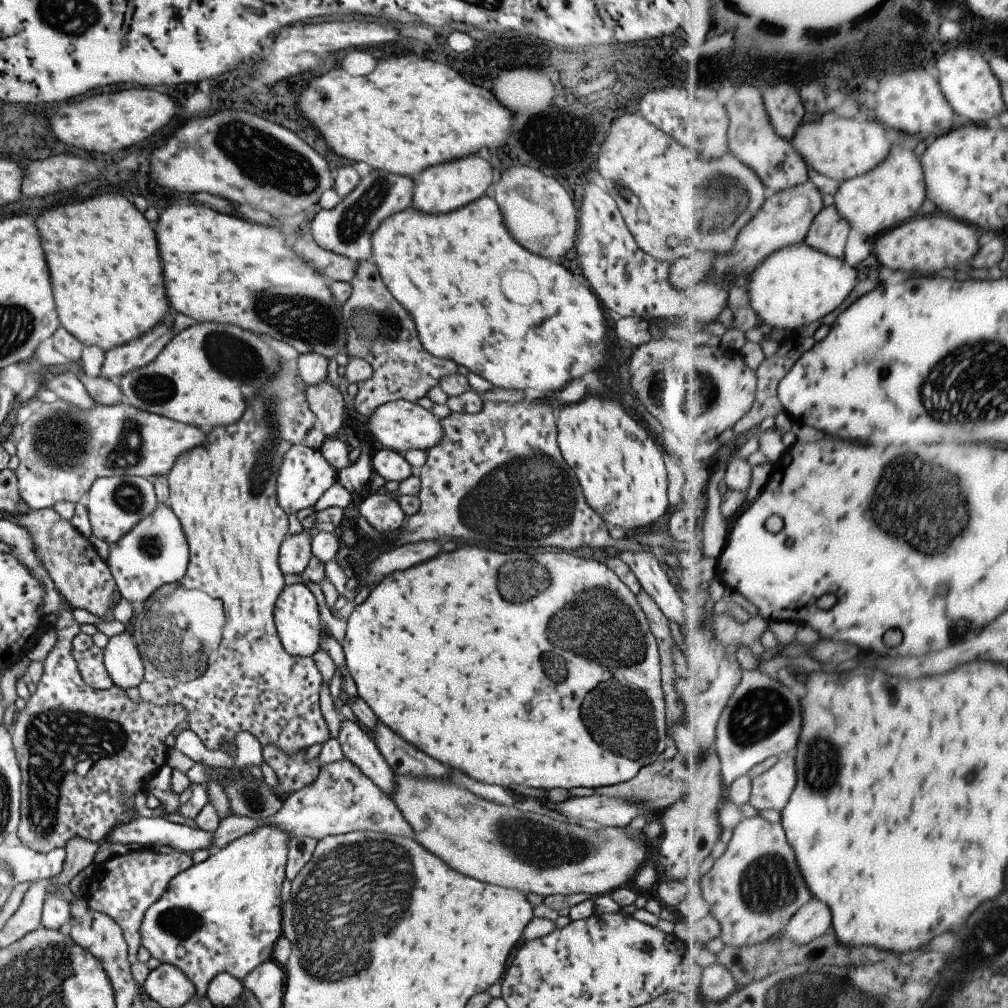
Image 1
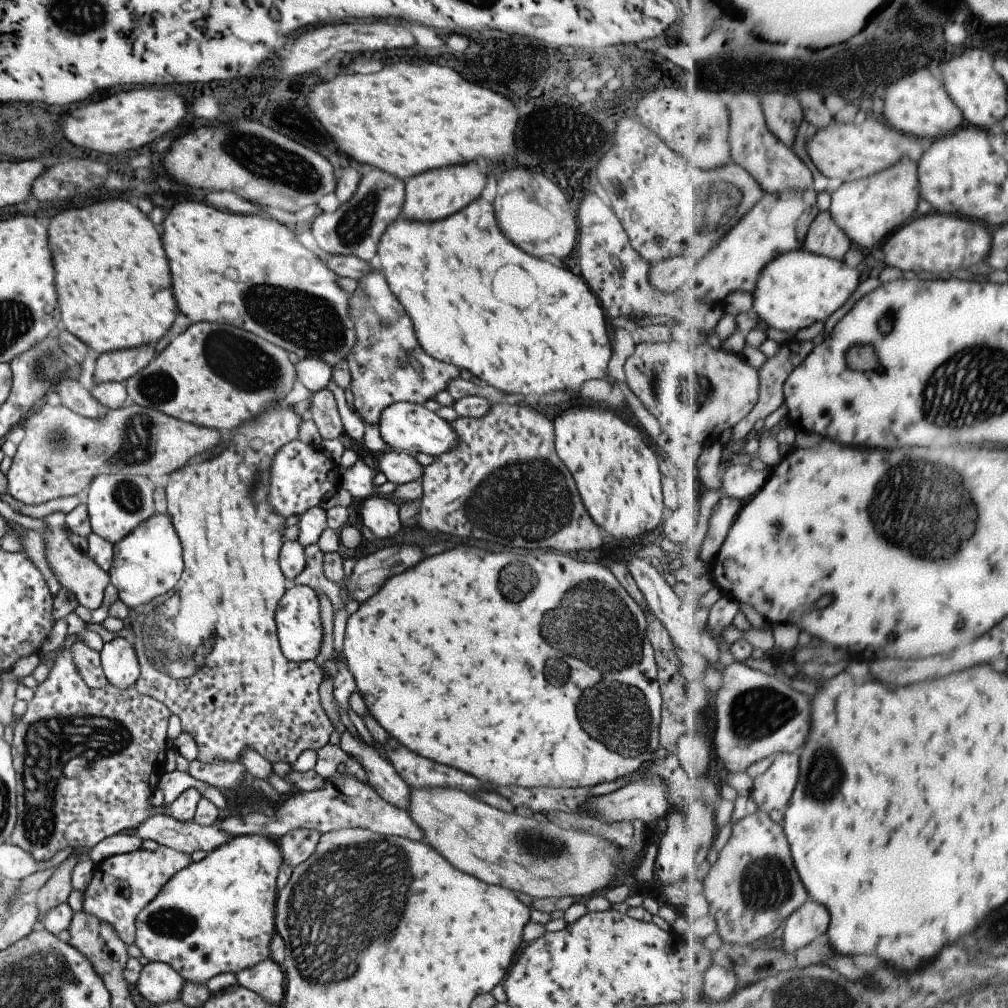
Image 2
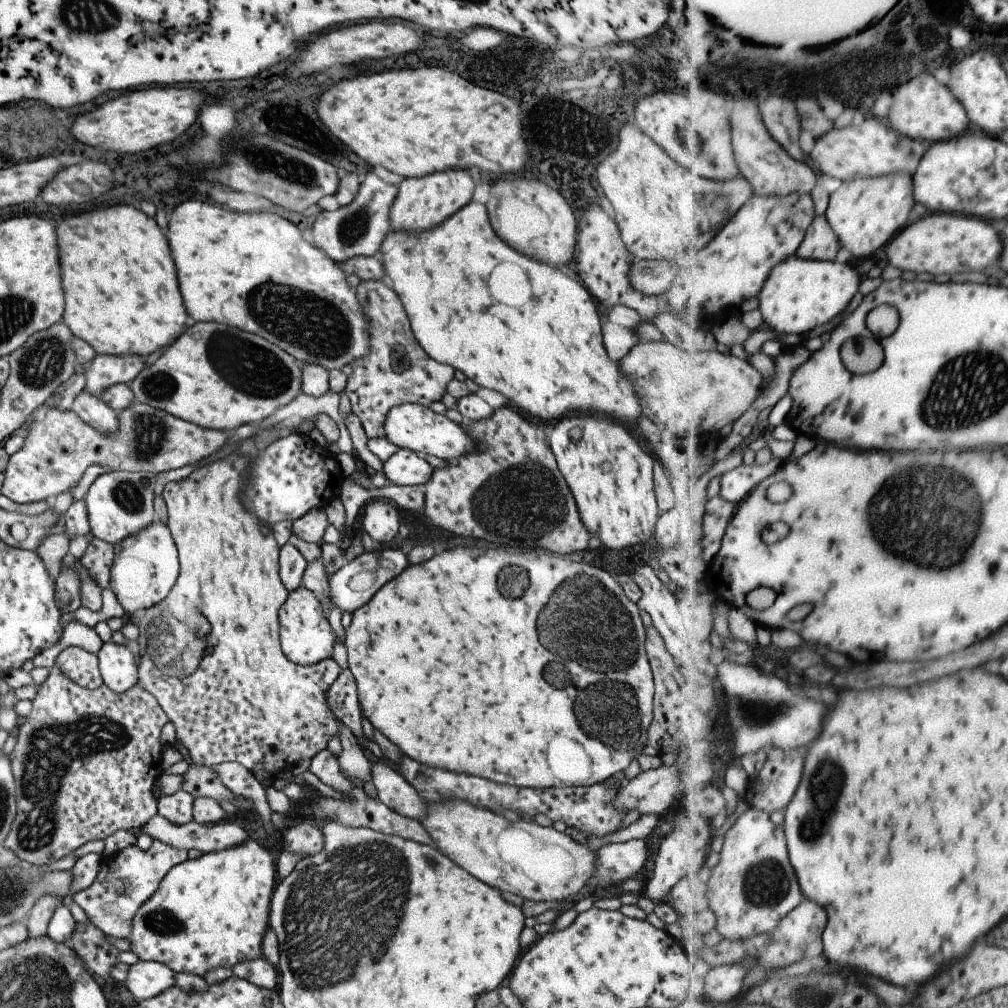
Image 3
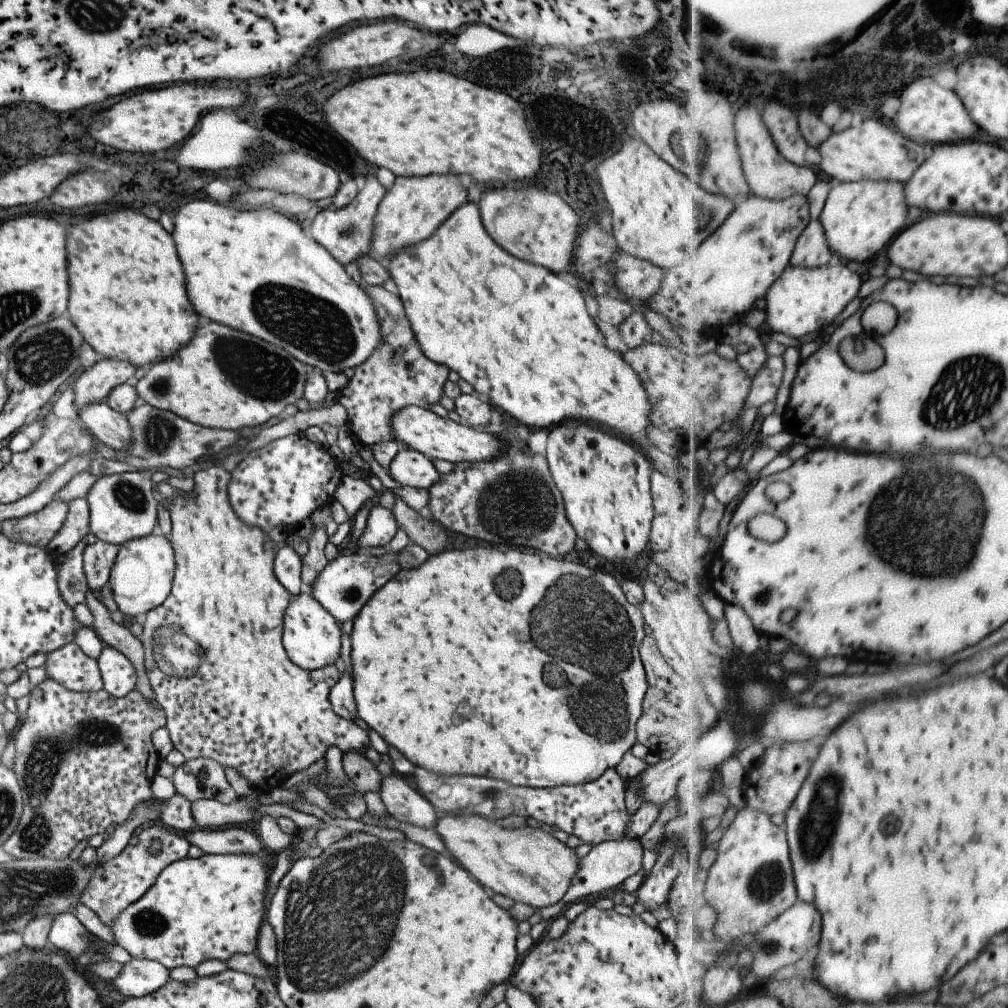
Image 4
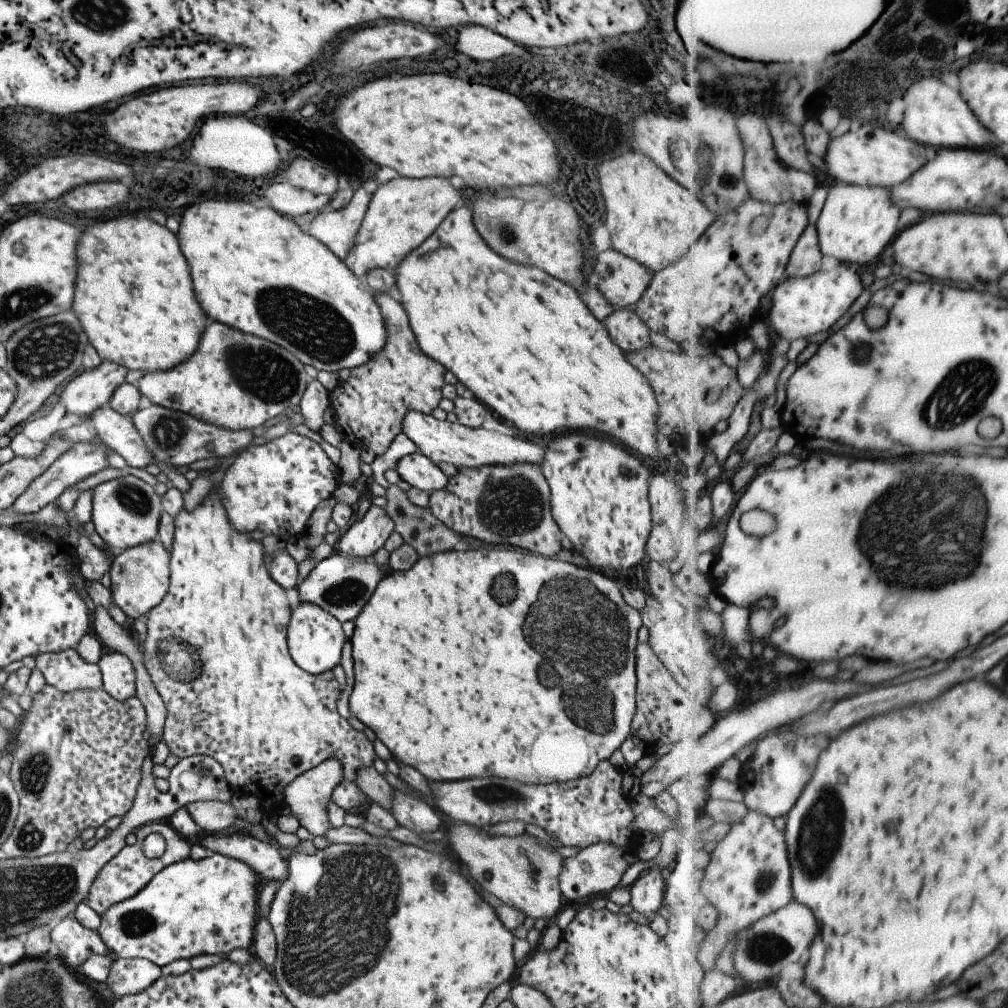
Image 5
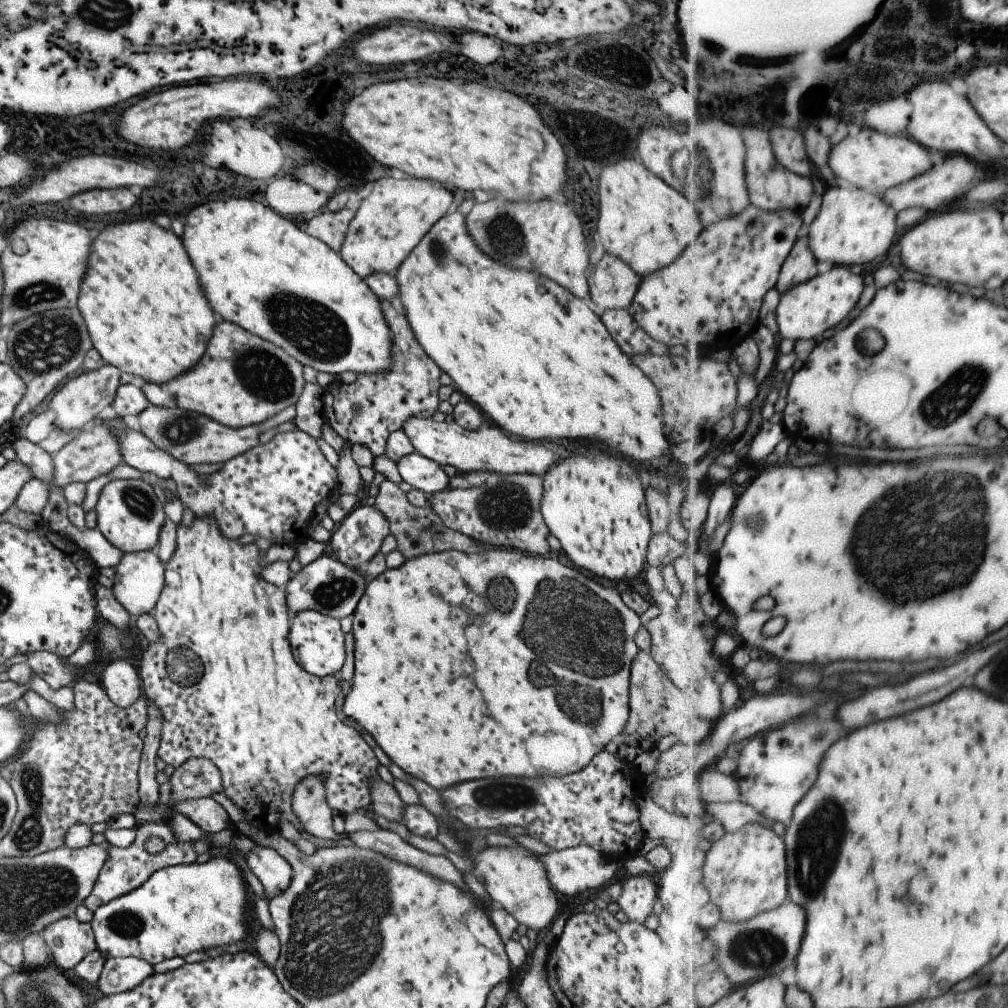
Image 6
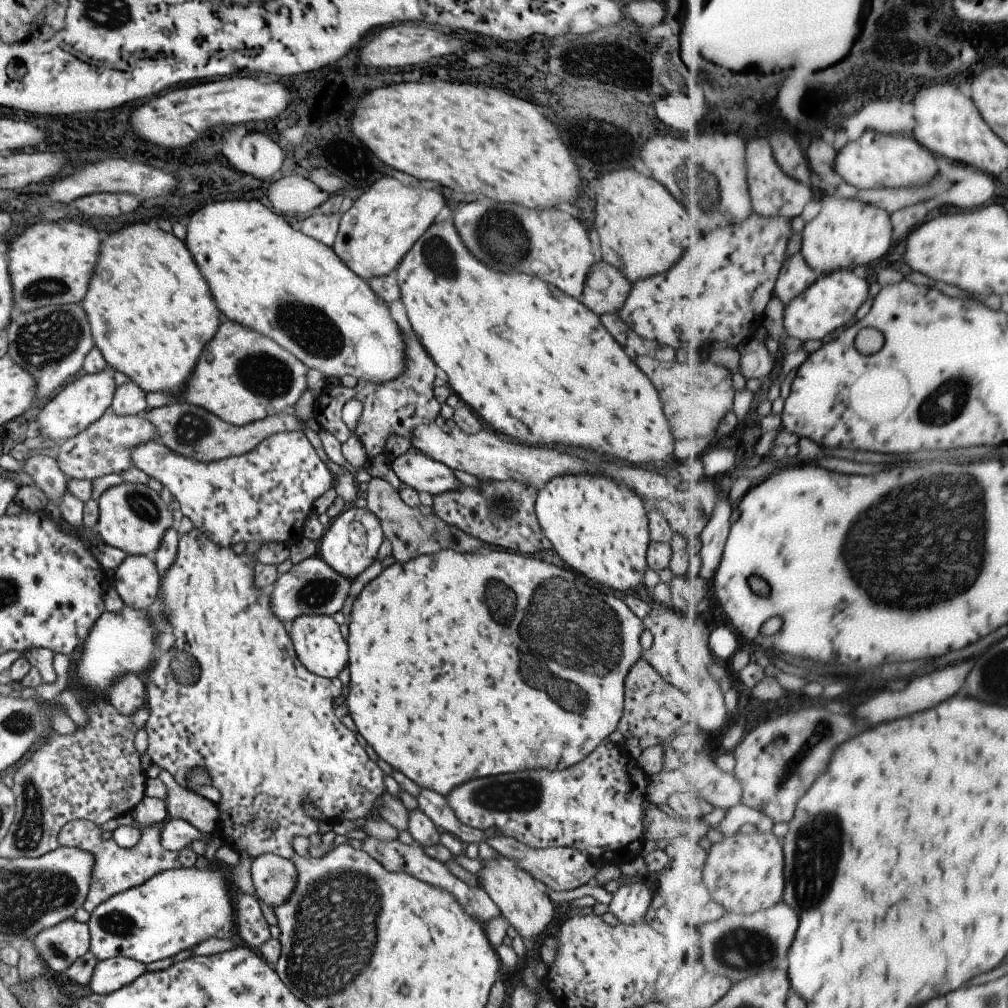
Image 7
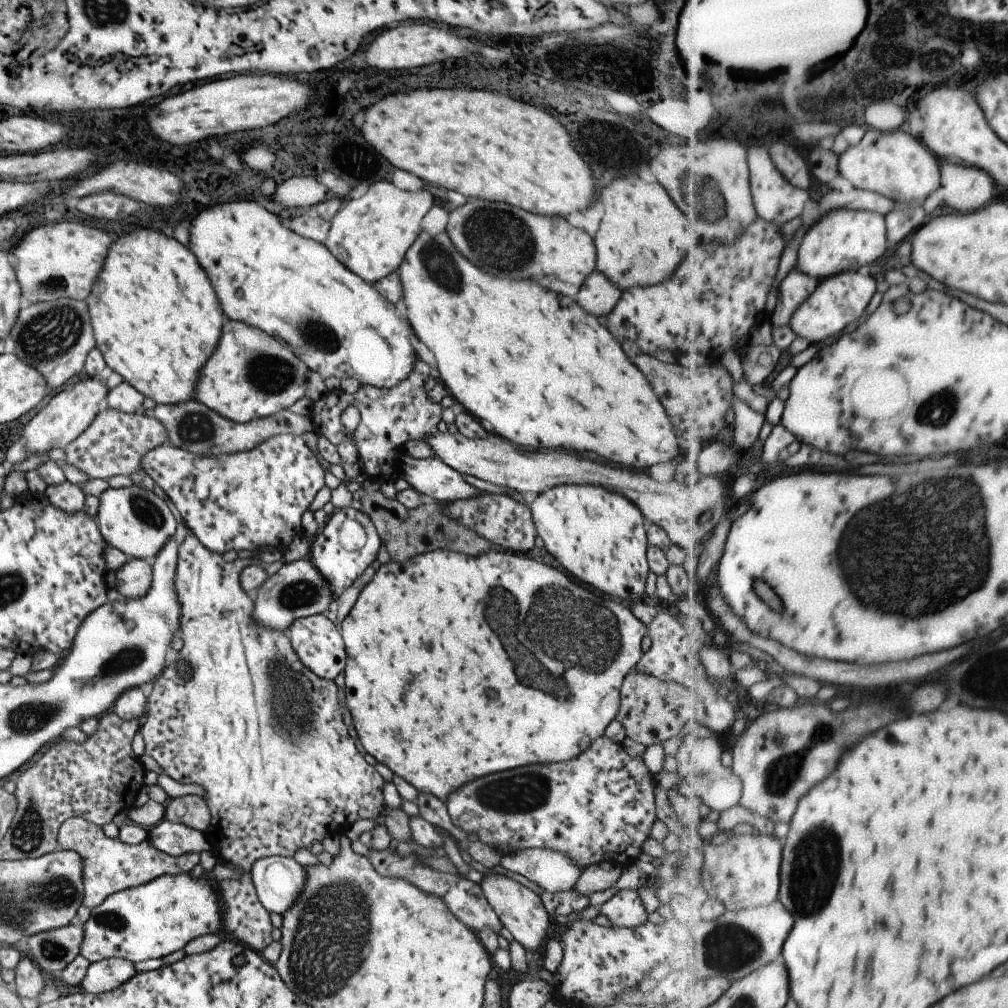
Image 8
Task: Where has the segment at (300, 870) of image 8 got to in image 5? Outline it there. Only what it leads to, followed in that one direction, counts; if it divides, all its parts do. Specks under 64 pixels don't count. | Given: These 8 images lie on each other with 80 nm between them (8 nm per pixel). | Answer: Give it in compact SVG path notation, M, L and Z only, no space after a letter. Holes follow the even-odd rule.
M247 832L217 836L202 833L195 841L211 853L242 860L258 874L261 884L266 884L268 880L276 880L279 884L287 876L288 868L277 848Z

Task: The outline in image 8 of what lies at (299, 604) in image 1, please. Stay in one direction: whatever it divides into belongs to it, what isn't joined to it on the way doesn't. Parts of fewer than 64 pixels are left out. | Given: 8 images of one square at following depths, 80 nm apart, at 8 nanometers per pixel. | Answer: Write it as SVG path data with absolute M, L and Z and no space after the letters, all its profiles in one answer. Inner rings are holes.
M325 613L295 619L287 628L287 636L303 666L317 677L325 680L333 679L344 669L346 654L342 636L325 617Z

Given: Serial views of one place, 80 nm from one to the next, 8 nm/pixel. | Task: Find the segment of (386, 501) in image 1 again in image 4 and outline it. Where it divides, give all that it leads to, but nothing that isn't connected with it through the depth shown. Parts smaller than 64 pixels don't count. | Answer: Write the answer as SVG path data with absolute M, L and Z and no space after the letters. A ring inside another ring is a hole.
M380 505L372 506L368 510L366 525L359 538L359 549L356 552L367 552L370 546L387 547L397 528L395 517L389 508L385 509Z

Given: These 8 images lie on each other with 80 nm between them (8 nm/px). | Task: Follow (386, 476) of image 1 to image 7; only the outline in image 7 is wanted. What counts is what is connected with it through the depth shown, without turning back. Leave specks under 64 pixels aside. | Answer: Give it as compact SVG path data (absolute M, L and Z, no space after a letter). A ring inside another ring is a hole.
M413 447L391 462L396 477L418 493L427 492L431 496L456 489L460 484L451 474L451 469Z

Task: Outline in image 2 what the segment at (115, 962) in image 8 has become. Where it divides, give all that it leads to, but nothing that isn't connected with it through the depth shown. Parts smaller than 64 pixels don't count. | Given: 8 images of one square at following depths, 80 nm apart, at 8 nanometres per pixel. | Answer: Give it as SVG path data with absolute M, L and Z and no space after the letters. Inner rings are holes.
M150 962L141 967L134 985L143 998L158 1005L179 999L183 983L184 980L168 964Z

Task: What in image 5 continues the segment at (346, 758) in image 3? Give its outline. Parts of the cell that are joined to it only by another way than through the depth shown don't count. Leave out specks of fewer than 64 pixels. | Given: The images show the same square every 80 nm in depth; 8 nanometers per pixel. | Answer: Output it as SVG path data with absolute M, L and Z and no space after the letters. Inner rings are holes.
M372 766L359 767L354 770L353 782L368 801L377 802L390 812L392 788L382 774L379 774Z

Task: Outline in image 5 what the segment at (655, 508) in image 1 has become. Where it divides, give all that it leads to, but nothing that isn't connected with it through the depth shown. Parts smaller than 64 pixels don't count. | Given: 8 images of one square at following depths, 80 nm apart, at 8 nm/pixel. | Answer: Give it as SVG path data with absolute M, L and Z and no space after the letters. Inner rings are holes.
M569 432L569 434L563 434L563 436L559 436L559 438L553 438L553 440L549 440L549 442L545 443L545 448L542 448L542 450L544 451L544 457L540 462L540 469L550 490L551 514L563 536L567 536L573 543L575 550L579 550L579 554L589 560L589 565L597 568L597 570L601 570L601 572L603 568L621 571L625 568L631 568L637 564L644 563L646 557L646 542L648 534L650 533L650 528L652 527L652 520L650 517L650 504L648 503L647 477L649 473L641 463L641 460L629 454L629 452L625 452L625 448L619 446L617 442L603 440L603 438L597 438L597 436L591 436L591 434L583 434L583 432Z

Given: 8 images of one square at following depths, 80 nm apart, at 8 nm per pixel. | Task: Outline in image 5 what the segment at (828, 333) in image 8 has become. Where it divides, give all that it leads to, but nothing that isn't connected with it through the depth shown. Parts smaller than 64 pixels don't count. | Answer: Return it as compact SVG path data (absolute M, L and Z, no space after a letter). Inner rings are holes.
M839 264L830 271L800 277L785 277L772 292L771 306L767 314L770 329L788 341L809 338L819 332L827 332L839 318L843 318L853 302L863 294L863 282L848 264Z

